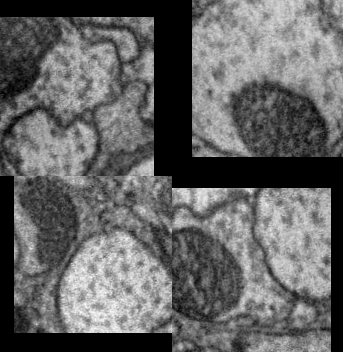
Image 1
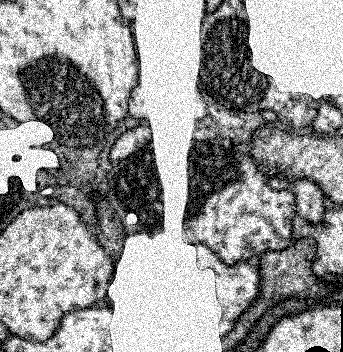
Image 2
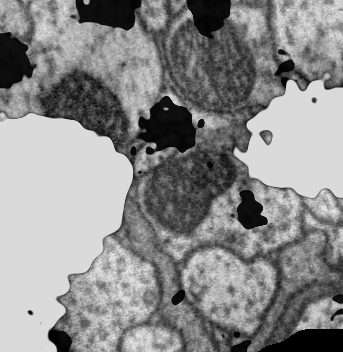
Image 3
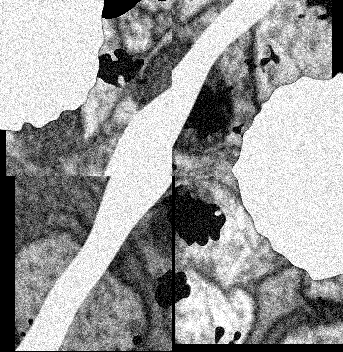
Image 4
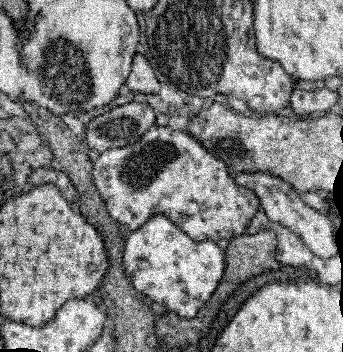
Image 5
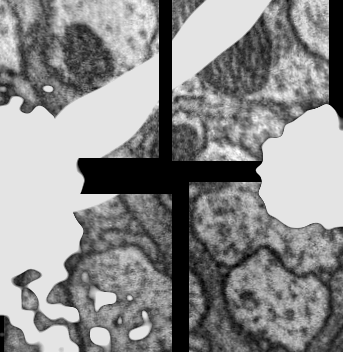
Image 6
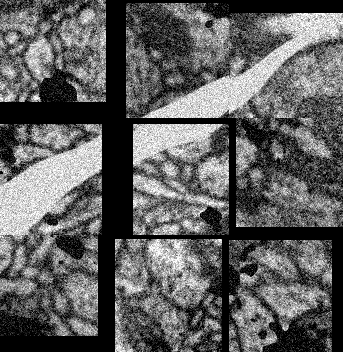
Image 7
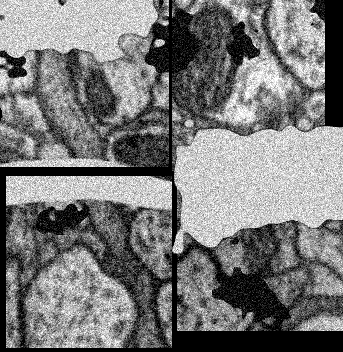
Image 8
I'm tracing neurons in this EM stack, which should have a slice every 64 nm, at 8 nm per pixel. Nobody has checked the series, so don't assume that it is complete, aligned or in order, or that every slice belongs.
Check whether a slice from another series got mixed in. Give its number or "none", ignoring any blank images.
7

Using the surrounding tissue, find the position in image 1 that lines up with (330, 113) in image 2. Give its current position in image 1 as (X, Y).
(308, 305)

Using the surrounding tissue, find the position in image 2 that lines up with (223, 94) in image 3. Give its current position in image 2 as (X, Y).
(243, 92)

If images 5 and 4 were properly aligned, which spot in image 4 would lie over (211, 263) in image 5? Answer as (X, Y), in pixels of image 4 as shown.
(242, 308)

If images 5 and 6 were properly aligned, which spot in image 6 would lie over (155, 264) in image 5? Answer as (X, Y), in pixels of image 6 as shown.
(259, 304)

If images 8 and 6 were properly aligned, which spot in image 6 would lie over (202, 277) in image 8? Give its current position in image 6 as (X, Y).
(272, 269)

